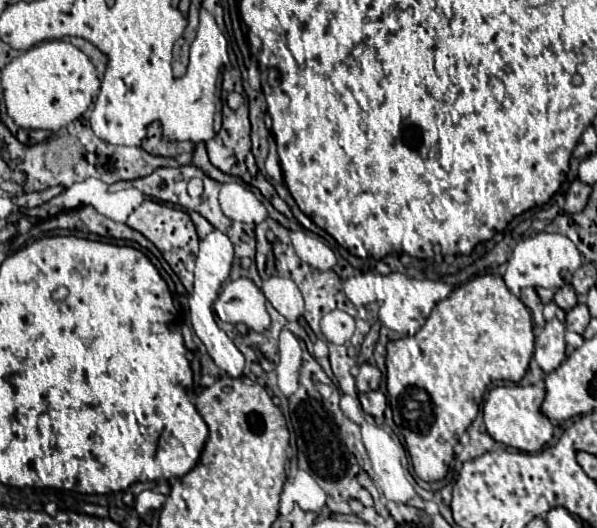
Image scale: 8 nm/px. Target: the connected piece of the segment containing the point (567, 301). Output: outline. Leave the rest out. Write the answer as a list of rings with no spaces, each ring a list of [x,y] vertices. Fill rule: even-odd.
[[[570,284],[558,288],[558,292],[556,292],[556,296],[554,296],[554,302],[556,302],[562,310],[570,310],[570,308],[574,308],[574,306],[578,304],[578,298],[576,298],[574,288],[572,288]]]

